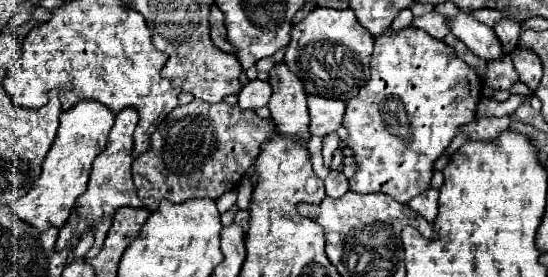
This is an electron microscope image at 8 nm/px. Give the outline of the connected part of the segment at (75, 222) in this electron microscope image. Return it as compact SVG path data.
M122 109L118 115L116 115L116 123L110 131L110 137L108 137L108 145L106 149L94 159L92 163L92 173L90 173L90 181L88 181L88 189L76 199L76 205L72 207L72 213L60 233L60 239L56 243L56 249L62 251L66 245L68 245L68 225L70 225L70 231L86 231L88 227L94 227L94 245L92 249L88 251L88 257L94 257L98 255L98 251L102 249L102 243L104 243L104 237L110 229L110 223L112 223L112 215L118 207L140 207L140 199L136 195L136 187L132 183L132 147L134 147L134 141L132 141L132 133L138 125L138 113L136 109Z

